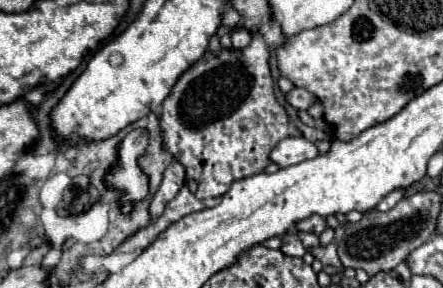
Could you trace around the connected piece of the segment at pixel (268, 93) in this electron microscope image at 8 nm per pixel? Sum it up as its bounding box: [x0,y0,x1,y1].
[161,37,301,201]

